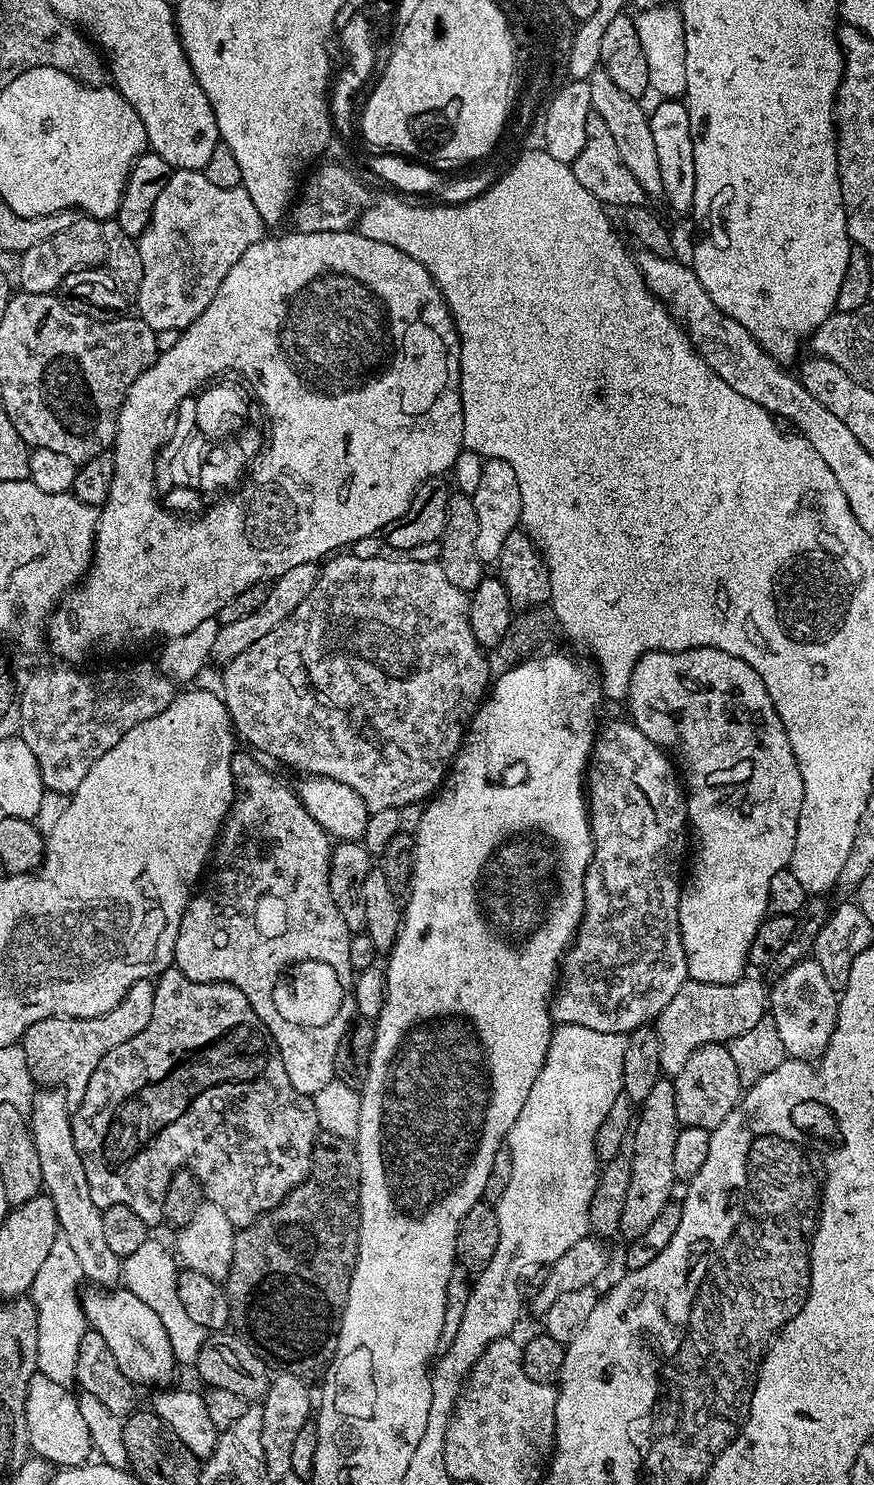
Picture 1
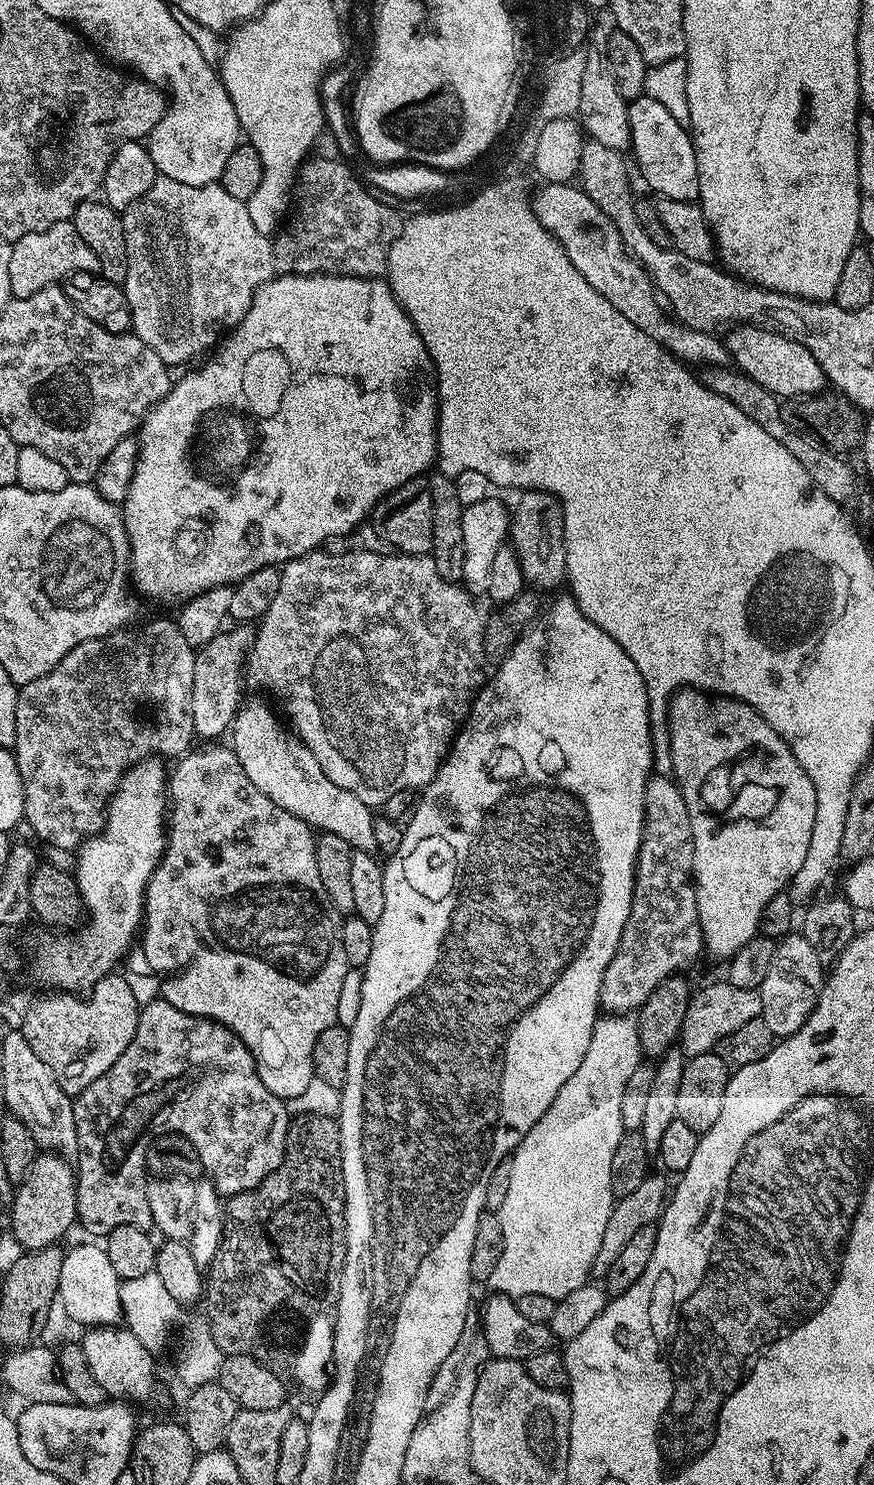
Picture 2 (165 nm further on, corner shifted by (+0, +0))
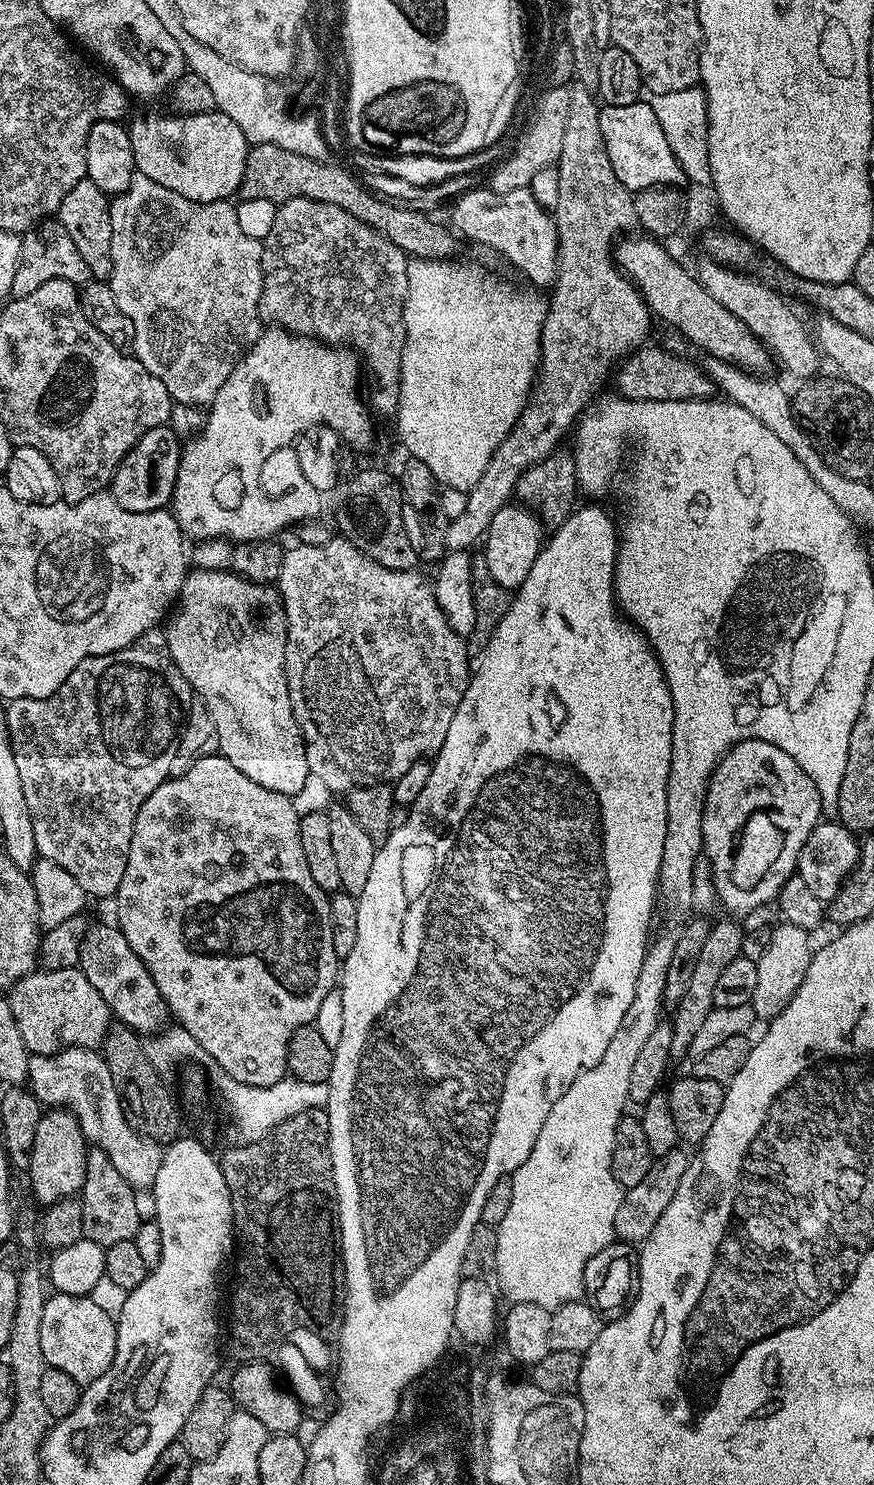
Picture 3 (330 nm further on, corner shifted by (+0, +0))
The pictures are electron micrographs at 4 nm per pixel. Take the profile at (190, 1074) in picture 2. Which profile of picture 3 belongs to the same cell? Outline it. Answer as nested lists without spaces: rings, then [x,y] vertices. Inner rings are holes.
[[[97,1146],[89,1147],[86,1158],[84,1191],[79,1197],[82,1202],[82,1226],[84,1240],[107,1246],[114,1242],[135,1240],[142,1221],[137,1211],[137,1193],[128,1185],[126,1178],[114,1170],[114,1162]]]

